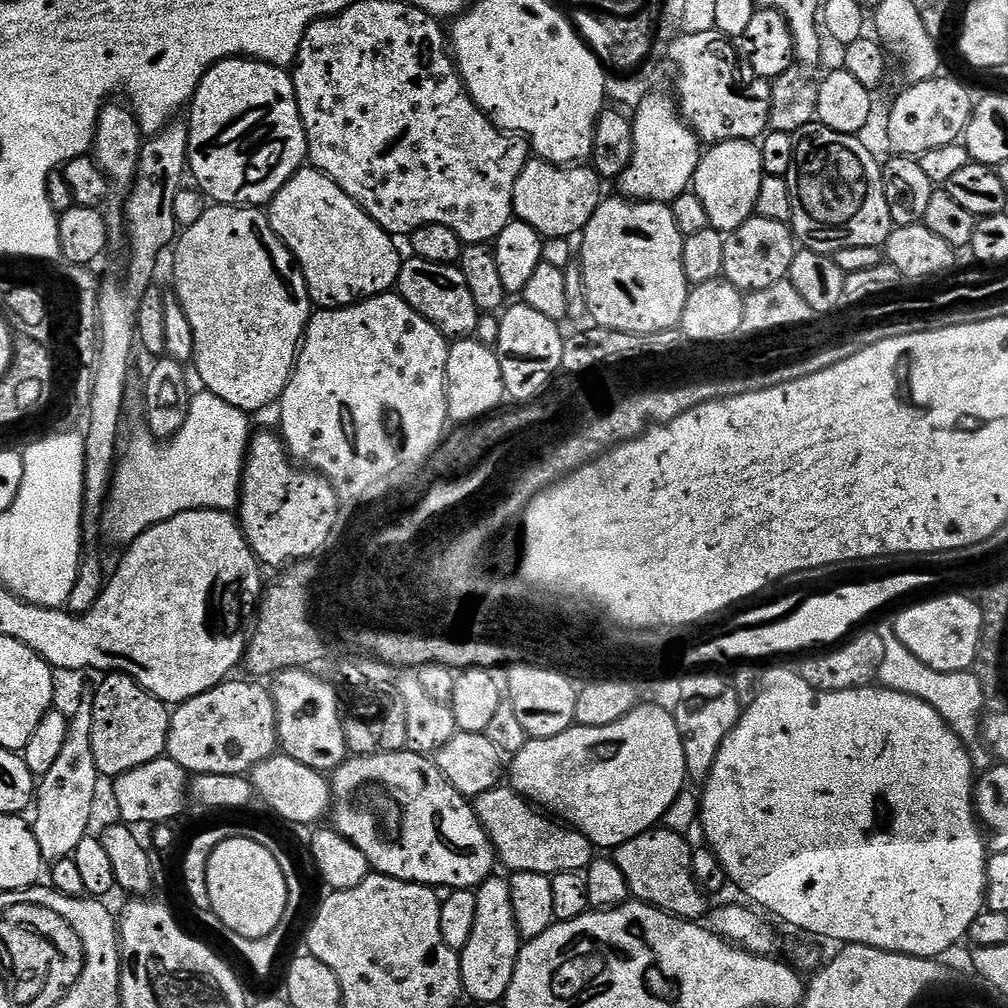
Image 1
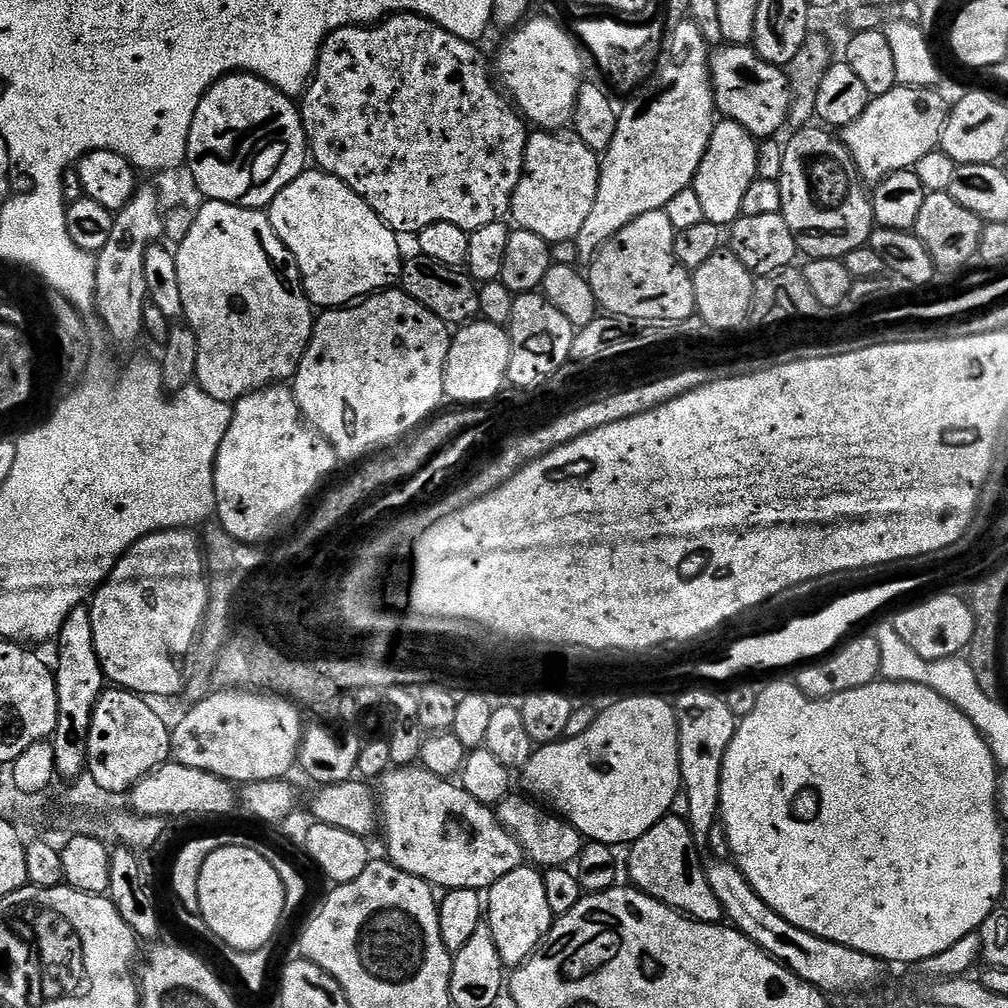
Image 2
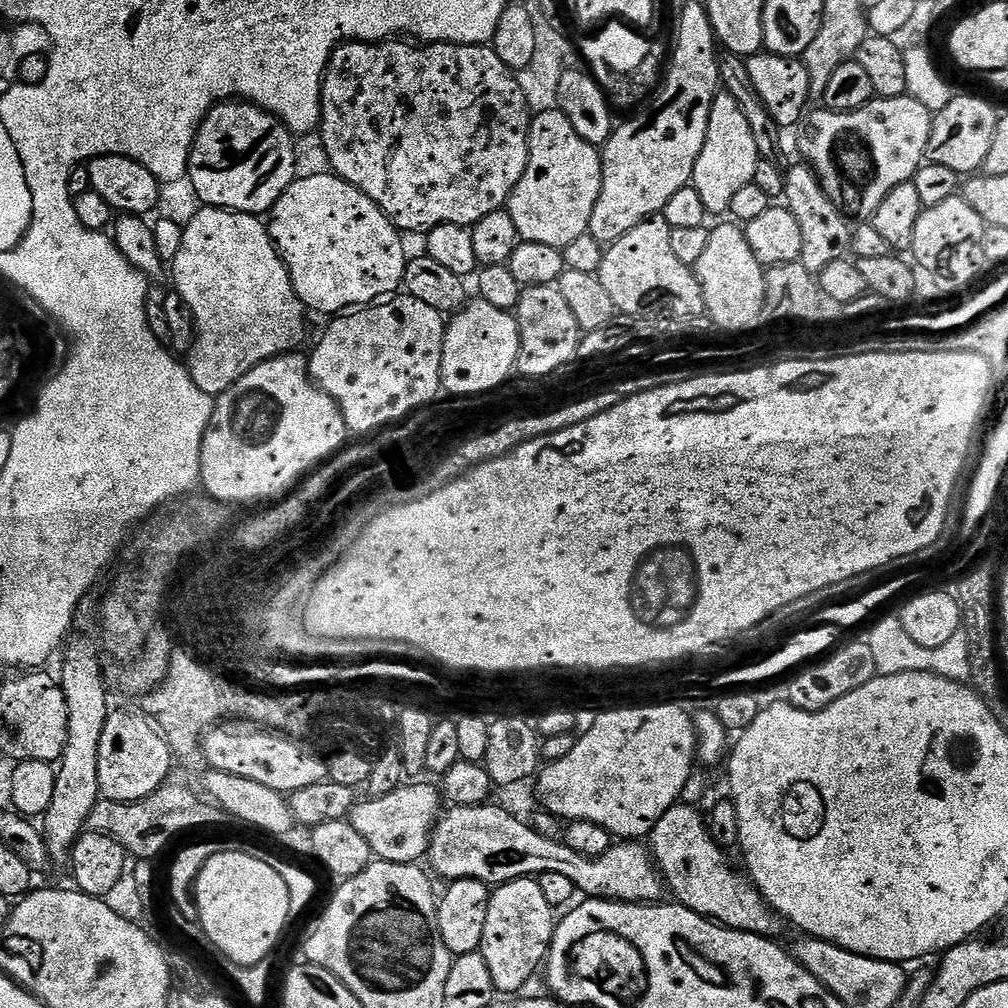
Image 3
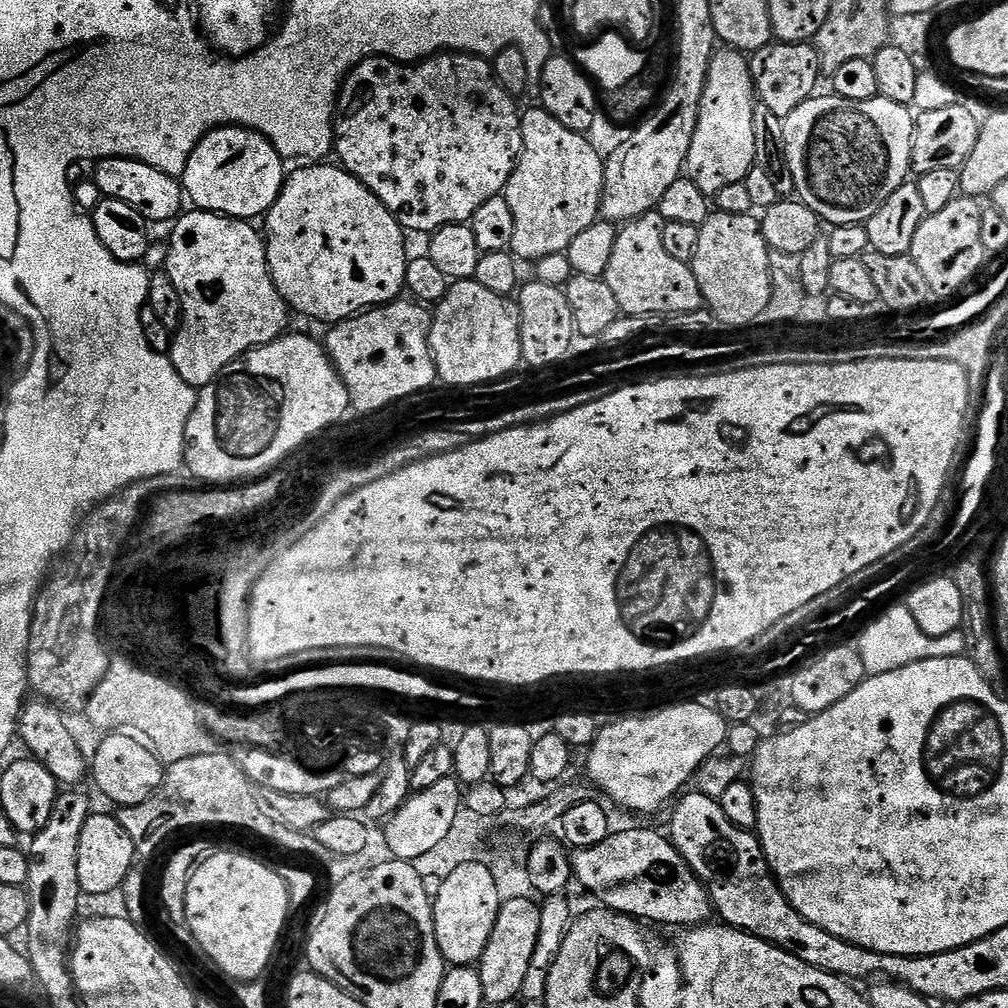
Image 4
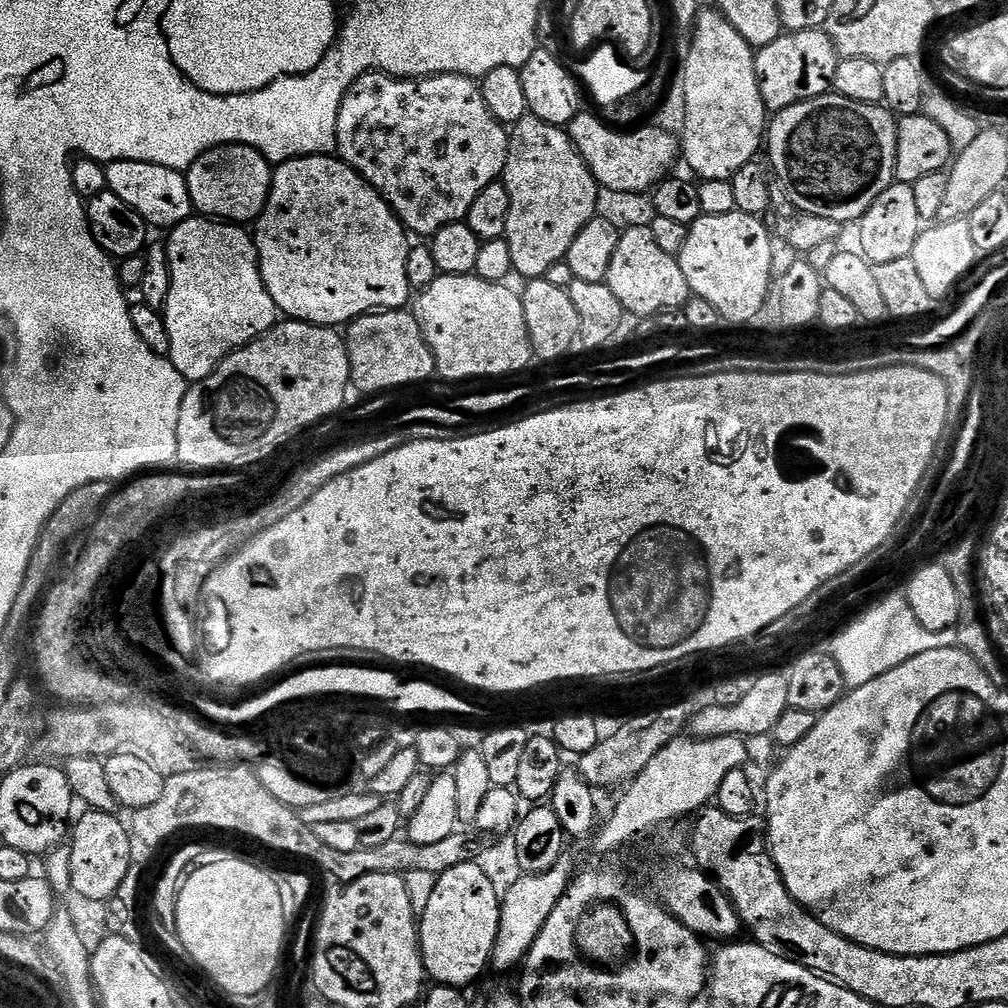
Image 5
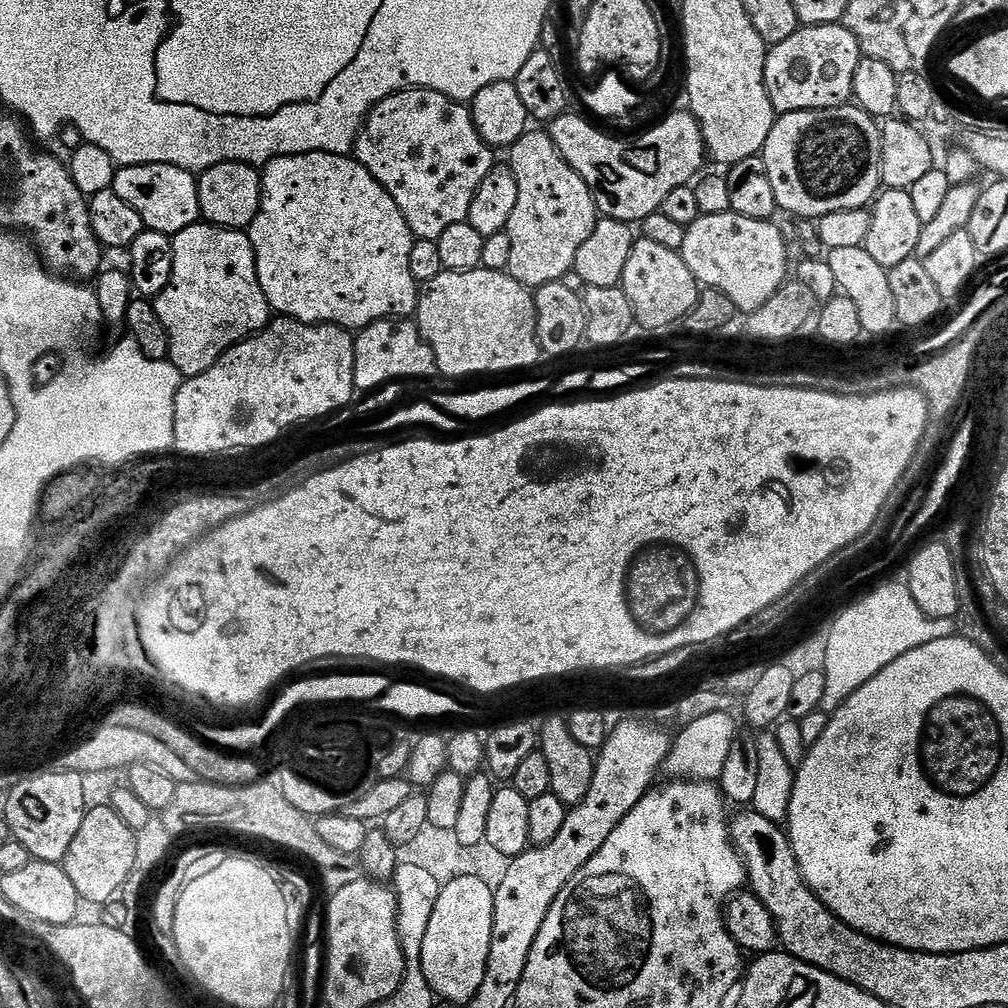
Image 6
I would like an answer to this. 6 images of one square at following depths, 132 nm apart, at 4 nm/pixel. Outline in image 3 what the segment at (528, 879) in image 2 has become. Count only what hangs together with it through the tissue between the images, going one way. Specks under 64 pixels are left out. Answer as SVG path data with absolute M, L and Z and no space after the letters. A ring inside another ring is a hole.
M525 878L523 880L512 880L508 884L499 885L488 897L488 909L486 910L486 926L482 926L482 942L479 946L479 954L486 962L486 966L490 966L490 978L494 978L494 986L497 993L500 994L520 994L525 991L524 988L528 984L528 979L535 974L536 971L541 971L542 965L547 961L548 950L552 947L552 935L556 933L557 917L554 915L554 910L550 906L550 902L546 902L546 894L542 894L542 886L539 879Z

